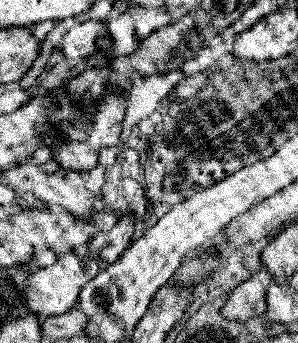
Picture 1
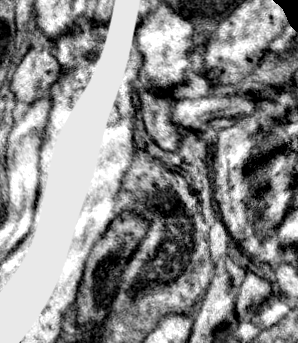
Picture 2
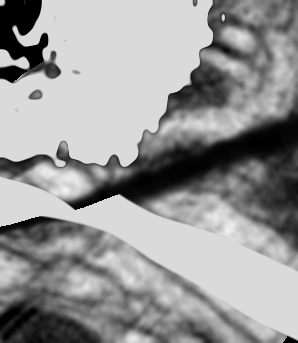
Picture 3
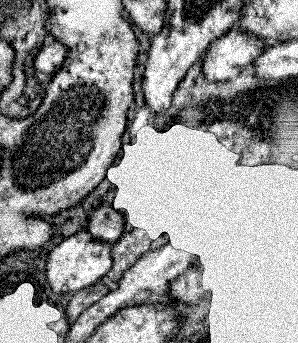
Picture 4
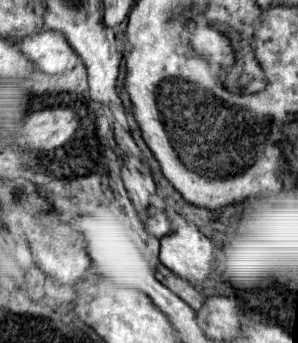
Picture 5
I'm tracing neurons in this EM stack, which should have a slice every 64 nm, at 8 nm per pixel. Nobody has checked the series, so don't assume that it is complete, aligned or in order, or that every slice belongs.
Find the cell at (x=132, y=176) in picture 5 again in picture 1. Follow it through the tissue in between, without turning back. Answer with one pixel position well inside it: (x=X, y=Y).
(x=110, y=245)

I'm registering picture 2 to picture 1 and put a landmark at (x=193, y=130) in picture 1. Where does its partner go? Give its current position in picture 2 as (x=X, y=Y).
(x=174, y=240)

